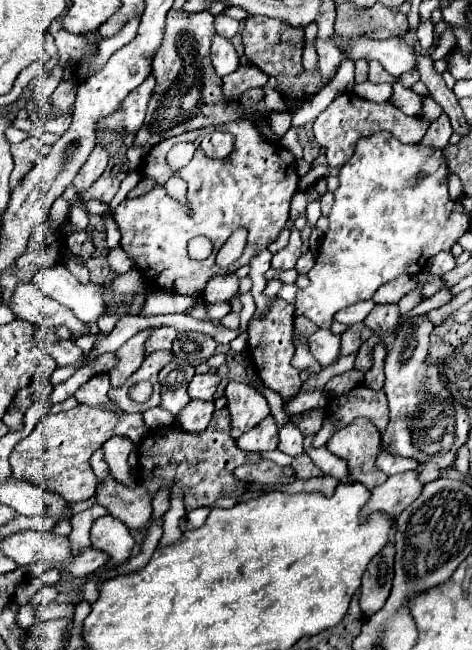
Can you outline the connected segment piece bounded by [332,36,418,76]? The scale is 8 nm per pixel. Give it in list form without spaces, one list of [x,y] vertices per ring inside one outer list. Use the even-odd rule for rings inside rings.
[[[334,36],[332,38],[338,46],[346,46],[348,44],[348,50],[346,50],[346,58],[352,58],[352,60],[378,60],[392,76],[400,76],[404,72],[410,72],[410,70],[416,70],[418,64],[416,64],[416,54],[412,52],[412,48],[402,42],[402,38],[388,38],[388,40],[370,40],[366,36],[360,36],[360,38],[340,38],[340,36]]]

